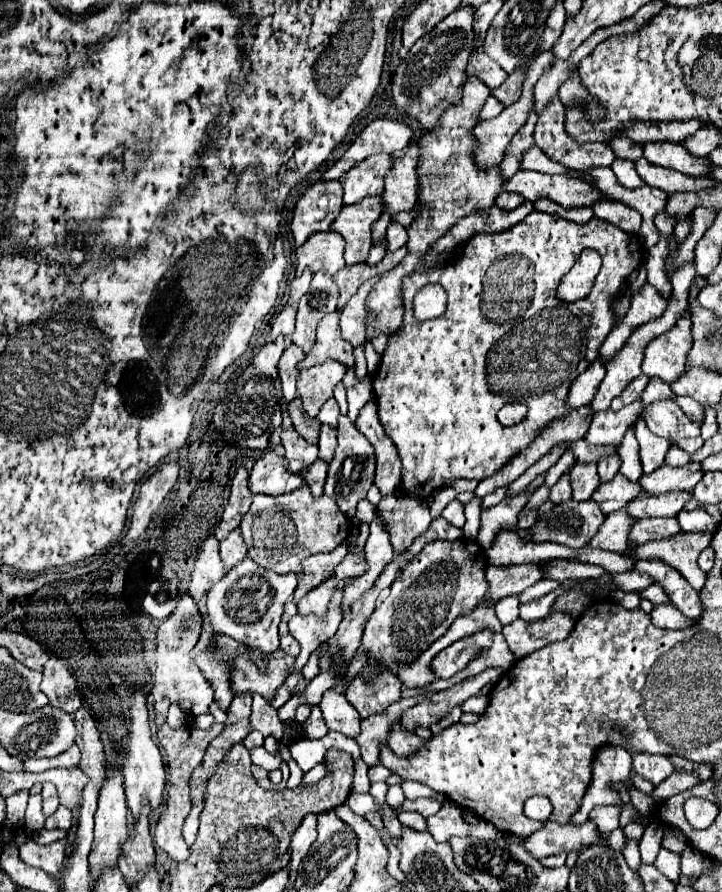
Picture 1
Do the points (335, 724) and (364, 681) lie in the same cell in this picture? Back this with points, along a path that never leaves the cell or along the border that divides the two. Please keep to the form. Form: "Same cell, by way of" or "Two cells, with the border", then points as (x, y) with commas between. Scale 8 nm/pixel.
Two cells, with the border (343, 690), (345, 692), (346, 699), (356, 708), (356, 711), (358, 711), (361, 718)

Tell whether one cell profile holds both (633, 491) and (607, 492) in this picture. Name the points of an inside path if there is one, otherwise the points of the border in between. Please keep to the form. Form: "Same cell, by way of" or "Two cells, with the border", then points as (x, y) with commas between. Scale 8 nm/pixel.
Same cell, by way of (619, 493)

